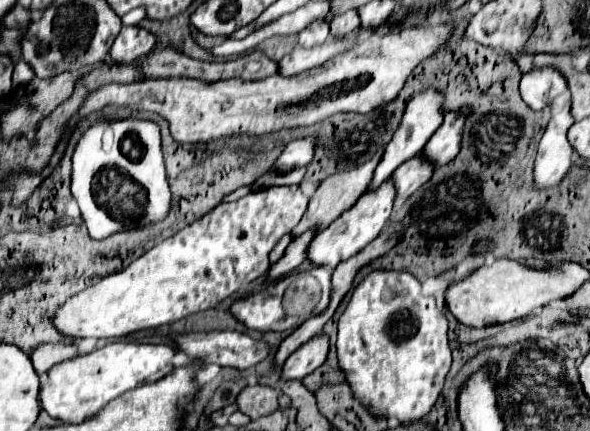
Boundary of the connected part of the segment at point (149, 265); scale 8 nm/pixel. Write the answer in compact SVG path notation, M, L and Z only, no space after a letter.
M299 185L291 187L269 187L255 193L249 193L233 203L221 203L205 217L197 219L189 227L181 229L173 237L155 245L143 253L137 261L125 269L107 275L99 283L79 291L69 297L53 315L53 325L59 333L73 339L107 339L107 337L125 337L139 329L151 329L165 323L179 321L187 315L205 311L215 303L227 299L241 285L251 283L269 269L269 253L275 243L301 221L309 199L301 193Z

